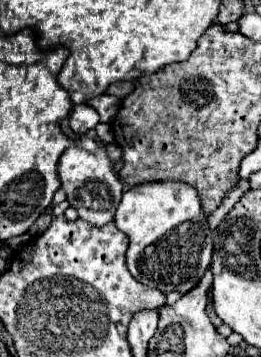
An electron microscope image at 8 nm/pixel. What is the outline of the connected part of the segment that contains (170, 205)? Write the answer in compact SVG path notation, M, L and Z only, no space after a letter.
M145 182L129 188L123 194L123 200L115 212L115 224L131 240L127 248L127 268L133 278L149 288L161 290L163 294L171 290L177 290L181 294L189 292L197 286L197 282L211 264L213 230L207 224L207 214L203 212L197 190L193 190L193 186L185 182Z

